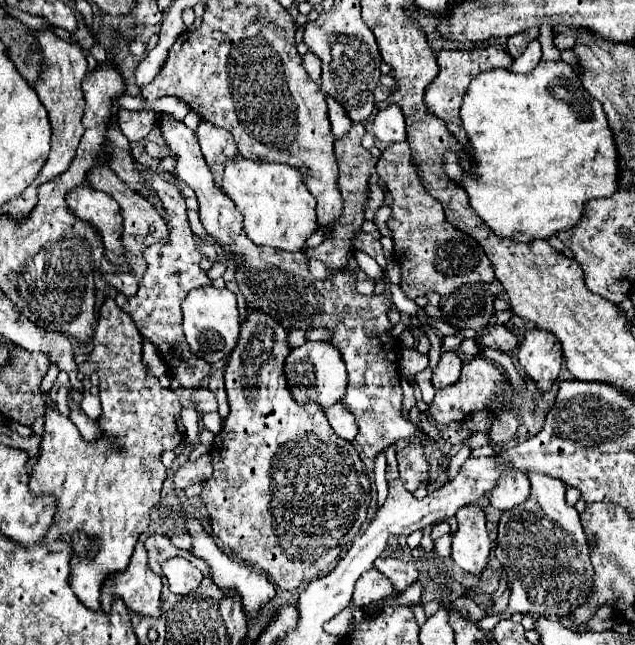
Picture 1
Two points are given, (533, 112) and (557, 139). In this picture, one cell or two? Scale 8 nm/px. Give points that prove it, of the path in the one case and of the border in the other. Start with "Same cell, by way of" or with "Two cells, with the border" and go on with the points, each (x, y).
Same cell, by way of (548, 127)

